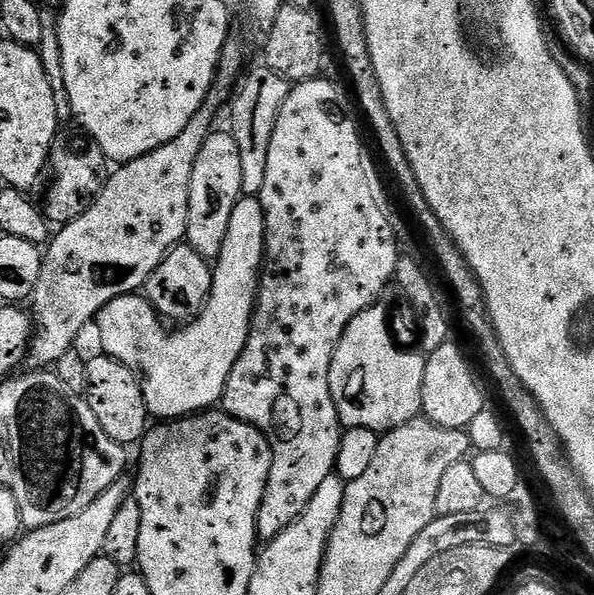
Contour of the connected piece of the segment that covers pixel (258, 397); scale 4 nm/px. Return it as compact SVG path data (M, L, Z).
M323 80L298 82L285 99L277 115L277 123L273 127L273 139L269 143L269 163L265 167L265 183L261 183L261 191L258 195L265 219L263 271L259 279L259 298L255 301L255 313L251 316L251 330L249 339L245 343L245 351L241 351L233 371L229 371L229 379L225 383L221 402L222 412L229 414L230 417L236 417L238 421L257 427L271 444L269 479L255 524L258 536L264 542L271 541L278 533L285 531L285 527L289 527L289 523L293 523L293 519L297 519L297 515L301 515L301 511L309 507L309 499L313 499L317 487L321 487L321 482L326 477L332 476L337 459L341 426L339 412L333 403L333 395L329 387L331 356L335 354L335 348L347 324L357 315L361 315L361 311L376 304L382 298L379 296L386 291L387 284L395 281L395 269L401 260L401 252L395 241L393 229L389 227L385 214L380 212L372 196L371 184L377 180L377 173L375 173L375 165L371 162L366 147L363 146L363 137L359 134L354 119L347 114L347 109L343 106L343 97L339 94L338 87L331 81Z

